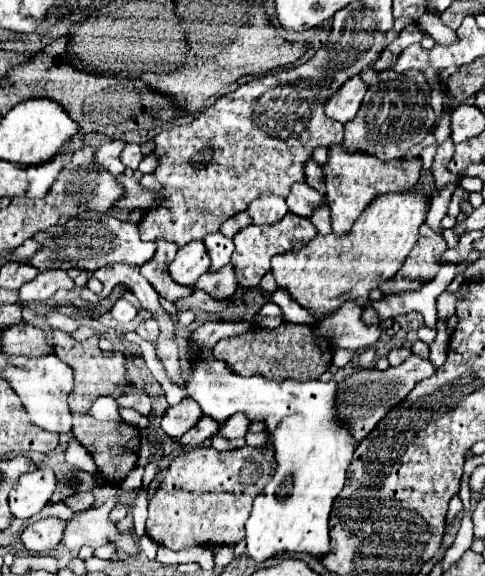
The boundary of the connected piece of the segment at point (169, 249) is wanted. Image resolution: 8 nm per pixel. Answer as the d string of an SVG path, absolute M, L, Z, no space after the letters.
M156 241L158 249L154 257L140 267L140 273L148 279L148 283L156 289L156 293L168 301L176 301L180 297L188 297L194 289L192 287L182 287L172 281L168 273L168 265L176 255L176 245L170 245L168 241Z

